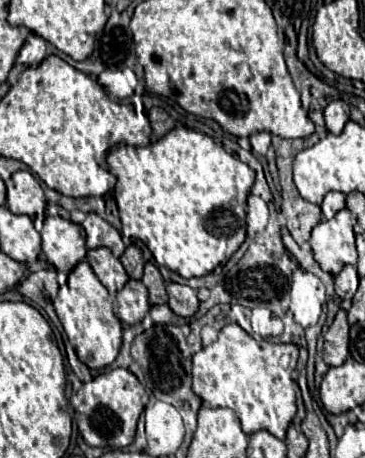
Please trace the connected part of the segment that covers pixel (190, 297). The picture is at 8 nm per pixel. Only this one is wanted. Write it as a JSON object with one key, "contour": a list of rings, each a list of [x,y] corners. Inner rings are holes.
{"contour":[[[168,283],[168,305],[174,313],[182,317],[192,317],[198,311],[198,297],[196,291],[188,285],[178,285],[178,283]]]}

